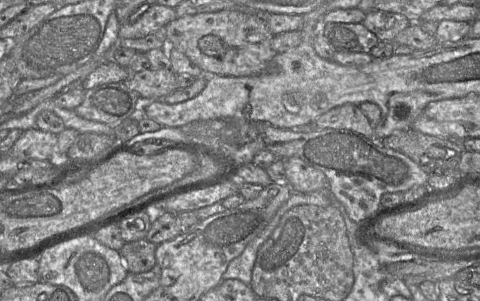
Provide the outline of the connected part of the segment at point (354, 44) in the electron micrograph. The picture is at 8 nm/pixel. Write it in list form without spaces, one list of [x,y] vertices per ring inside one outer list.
[[[325,22],[323,34],[341,52],[370,53],[380,41],[363,23]]]

